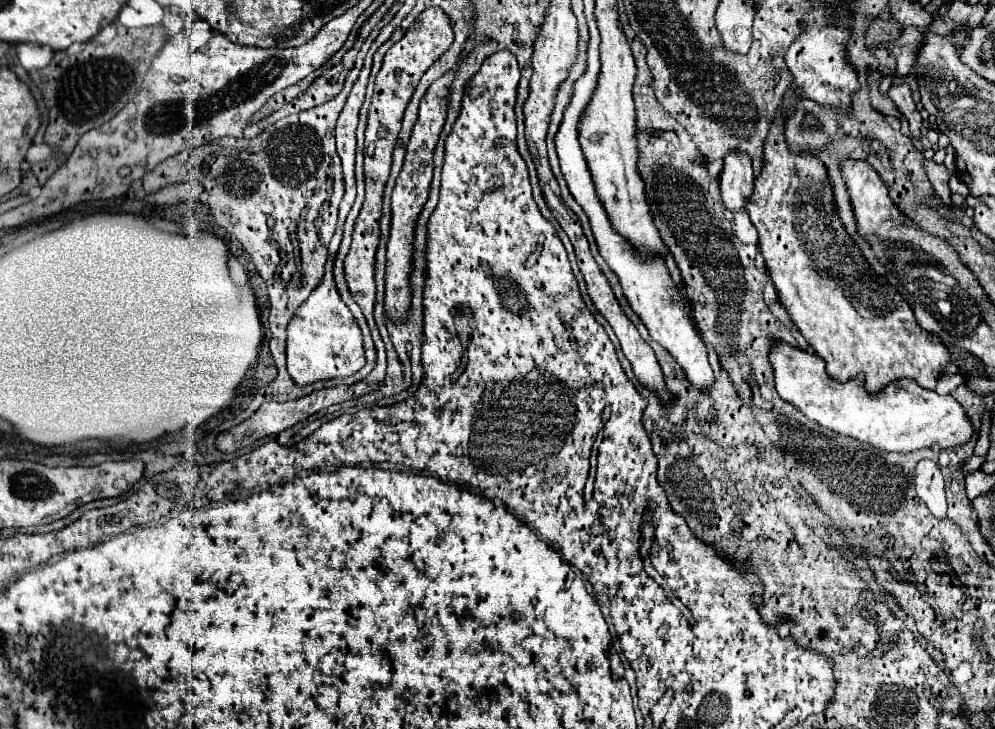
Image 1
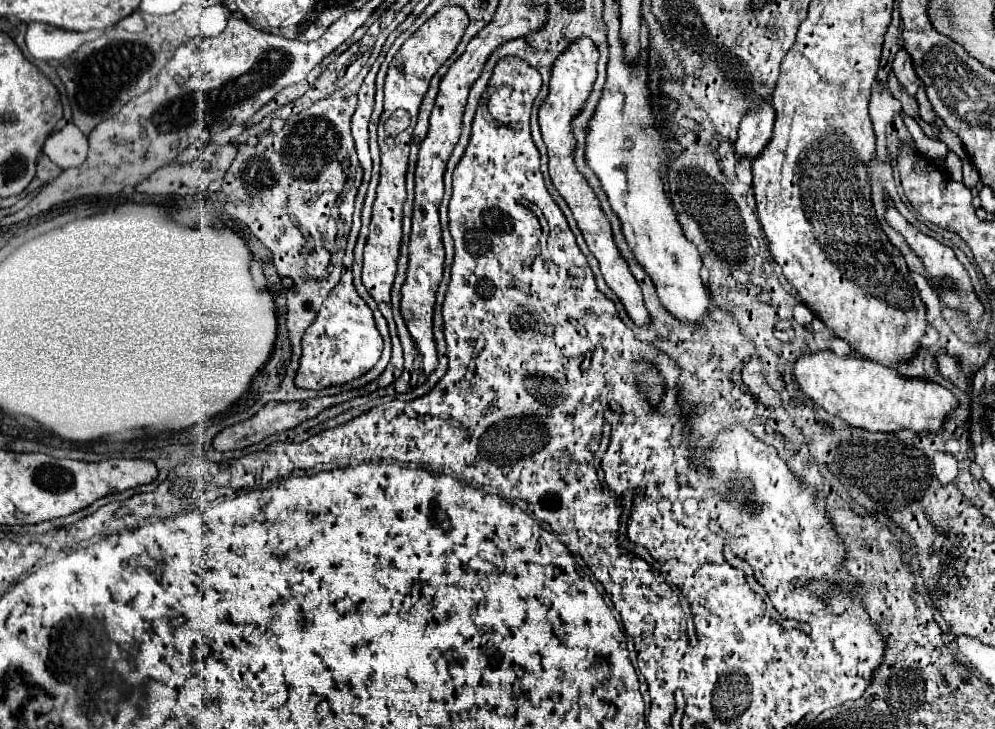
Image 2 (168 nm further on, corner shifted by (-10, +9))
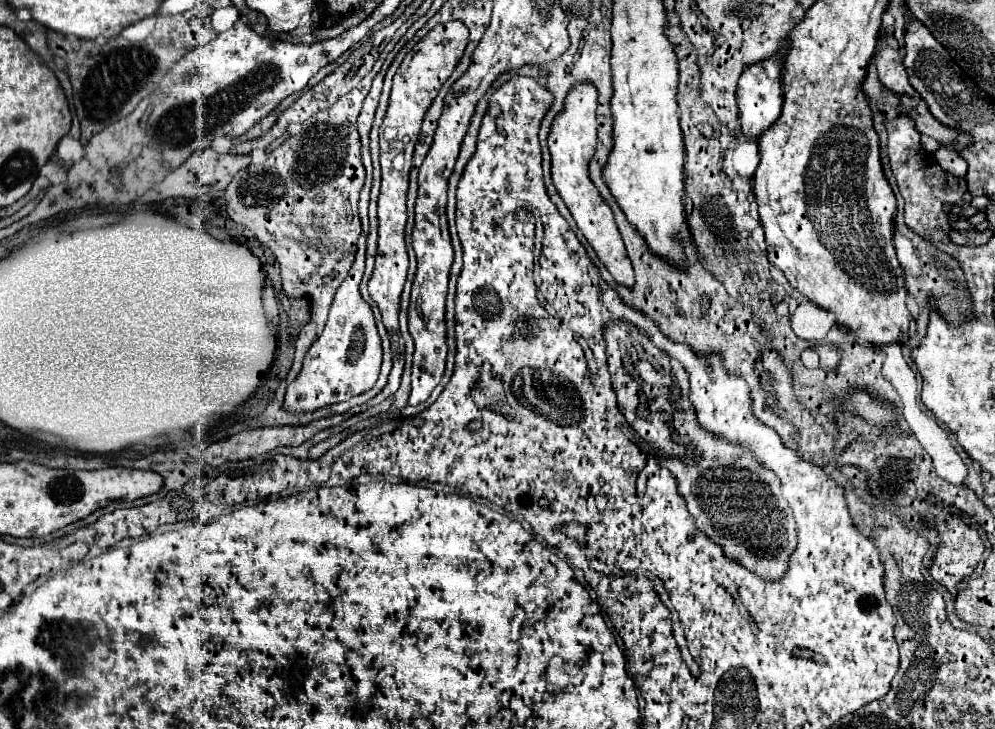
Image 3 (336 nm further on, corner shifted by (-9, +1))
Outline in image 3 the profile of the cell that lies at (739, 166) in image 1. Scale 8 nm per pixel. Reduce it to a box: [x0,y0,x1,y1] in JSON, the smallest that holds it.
[737,56,783,140]

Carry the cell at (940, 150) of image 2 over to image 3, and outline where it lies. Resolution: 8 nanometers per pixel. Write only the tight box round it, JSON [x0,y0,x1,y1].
[933,146,967,176]

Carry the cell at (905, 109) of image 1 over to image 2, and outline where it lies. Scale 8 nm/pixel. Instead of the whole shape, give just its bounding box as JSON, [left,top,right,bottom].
[892,48,918,96]

